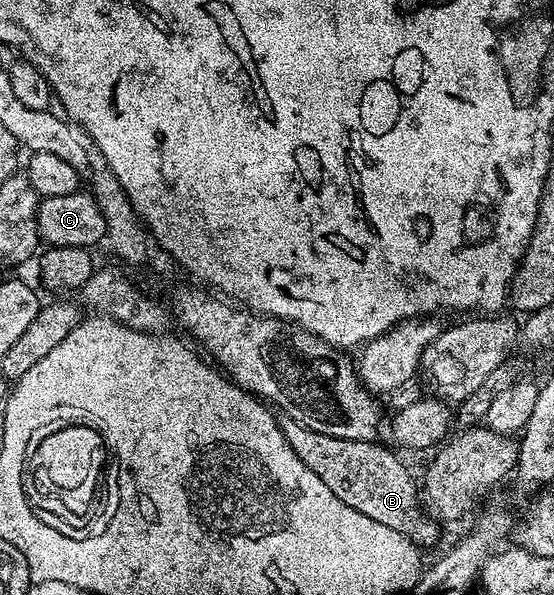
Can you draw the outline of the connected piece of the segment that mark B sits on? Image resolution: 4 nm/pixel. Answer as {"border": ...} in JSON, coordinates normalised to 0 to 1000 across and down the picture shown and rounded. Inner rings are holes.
{"border":[[[518,701],[507,703],[504,713],[523,755],[531,755],[545,776],[588,808],[588,818],[603,835],[635,855],[646,855],[646,862],[661,862],[661,869],[688,882],[724,892],[760,923],[780,919],[792,909],[796,881],[762,857],[762,825],[753,800],[749,805],[736,793],[735,782],[713,765],[713,756],[708,760],[691,751],[686,741],[596,734]]]}

